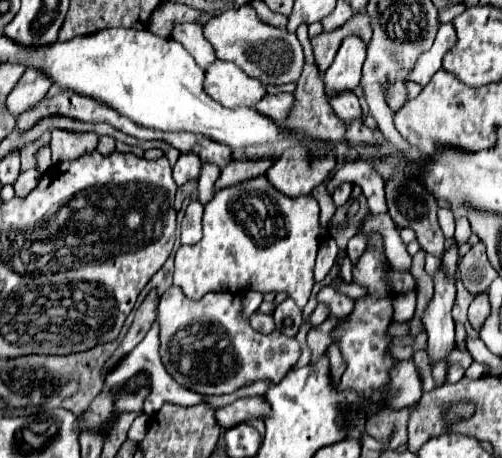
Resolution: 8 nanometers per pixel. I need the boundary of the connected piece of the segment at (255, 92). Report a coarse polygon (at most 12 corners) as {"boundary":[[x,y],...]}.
{"boundary":[[223,60],[207,68],[205,90],[227,108],[255,106],[261,80]]}

